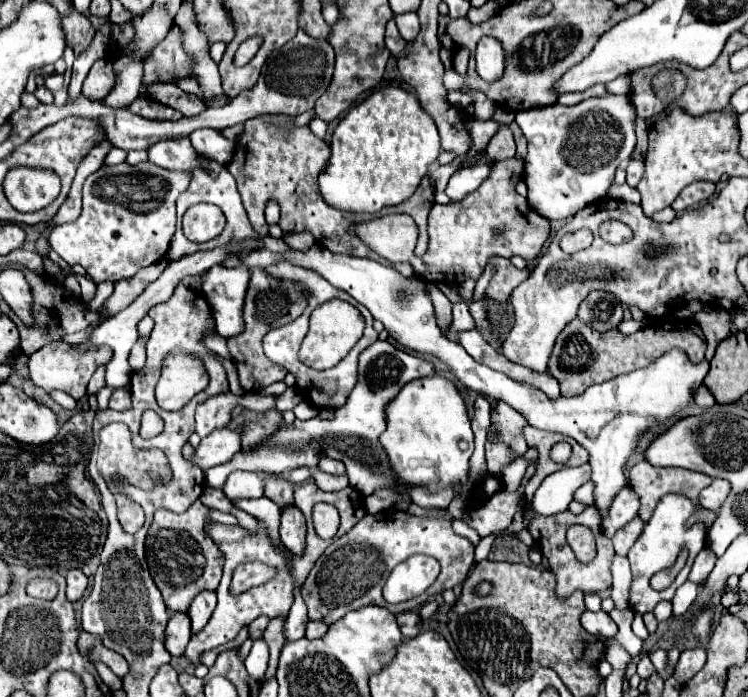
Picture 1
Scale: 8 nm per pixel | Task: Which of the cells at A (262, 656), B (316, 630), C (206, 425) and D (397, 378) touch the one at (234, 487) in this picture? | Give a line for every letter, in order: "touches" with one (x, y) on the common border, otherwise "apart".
A: apart
B: apart
C: apart
D: touches (240, 470)

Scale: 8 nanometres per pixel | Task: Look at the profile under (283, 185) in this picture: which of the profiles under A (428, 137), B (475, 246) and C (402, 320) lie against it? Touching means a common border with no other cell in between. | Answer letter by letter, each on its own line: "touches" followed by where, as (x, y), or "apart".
A: touches (320, 189)
B: touches (412, 268)
C: touches (365, 257)

